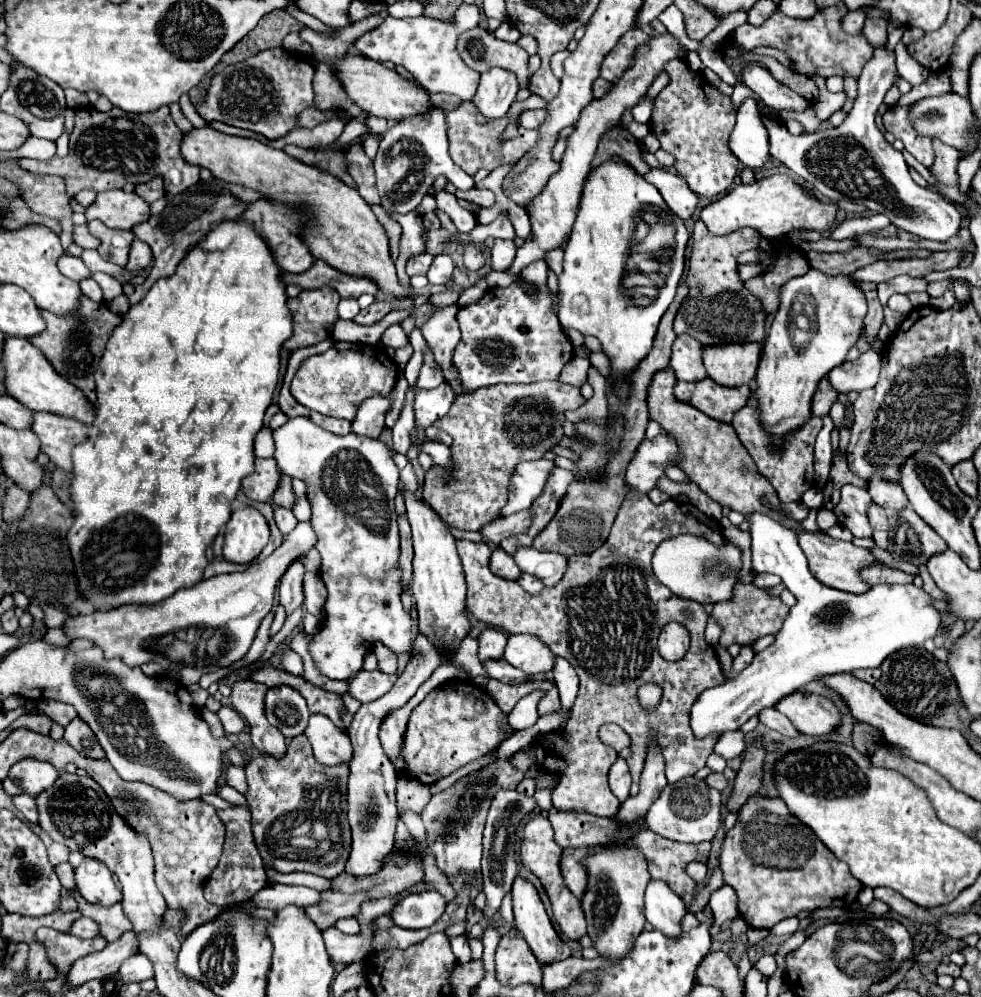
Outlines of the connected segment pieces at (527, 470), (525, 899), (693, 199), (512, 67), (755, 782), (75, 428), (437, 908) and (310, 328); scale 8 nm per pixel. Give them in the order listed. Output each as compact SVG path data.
M546 459L522 461L510 479L510 507L504 507L498 517L508 517L528 509L532 499L536 499L536 495L540 495L544 489L548 471L552 471L552 467L554 463Z
M516 877L514 885L512 885L512 903L514 903L514 917L516 917L516 929L522 933L522 937L526 939L528 947L532 949L532 953L536 955L536 959L540 963L552 963L556 959L566 959L572 955L570 947L558 937L558 933L554 931L550 917L544 909L544 903L538 895L538 889L524 877Z
M650 169L644 175L644 179L650 181L652 185L656 185L660 195L668 203L668 207L680 219L688 219L694 213L694 209L698 205L698 197L694 191L690 191L690 187L684 183L684 179L680 179L680 175L672 175L666 169Z
M472 29L458 39L460 57L468 67L484 73L492 67L512 71L518 77L520 87L530 89L532 75L528 71L528 53L516 43L506 43L494 39L486 29Z
M756 743L754 747L748 749L746 759L738 769L734 789L726 801L728 811L738 811L752 793L758 793L762 777L762 761L764 761L764 749Z
M32 411L32 431L40 439L40 451L46 453L56 467L72 471L72 449L86 439L90 427L70 417Z
M422 891L404 897L394 909L392 919L404 929L422 929L434 925L446 909L446 899L438 891Z
M320 287L312 291L302 291L298 297L288 299L288 307L294 319L292 337L284 343L286 351L308 347L322 341L322 333L332 333L332 323L338 317L336 305L340 295L334 287Z

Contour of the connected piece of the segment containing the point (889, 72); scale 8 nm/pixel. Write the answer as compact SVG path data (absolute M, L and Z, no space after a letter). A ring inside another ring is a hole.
M880 47L862 69L858 77L858 97L854 99L854 105L840 127L822 127L820 131L794 137L784 125L776 123L776 119L762 117L770 133L770 155L790 167L814 191L830 201L844 199L860 203L874 213L884 213L896 227L908 233L932 241L948 241L956 237L962 227L962 215L958 207L938 195L938 191L918 187L908 173L902 153L884 139L874 123L876 111L882 105L886 91L892 87L894 77L894 53L888 53L886 47Z

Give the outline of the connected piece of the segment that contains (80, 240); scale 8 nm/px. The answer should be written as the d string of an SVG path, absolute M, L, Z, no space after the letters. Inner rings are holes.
M76 225L74 227L74 243L78 243L82 249L98 249L100 239L90 235L88 225Z

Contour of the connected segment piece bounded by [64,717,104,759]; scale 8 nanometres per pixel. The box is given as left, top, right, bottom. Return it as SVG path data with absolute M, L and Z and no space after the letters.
M80 717L72 719L68 725L66 725L66 733L64 733L64 739L76 749L80 751L82 755L86 757L94 757L94 759L100 759L104 757L104 749L100 747L94 731L88 727L88 723Z

